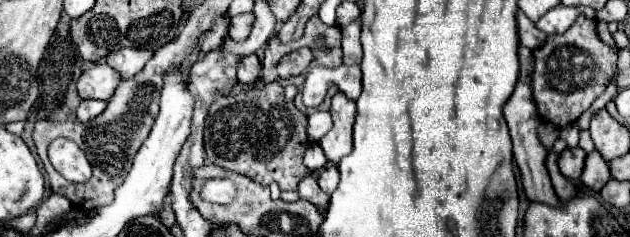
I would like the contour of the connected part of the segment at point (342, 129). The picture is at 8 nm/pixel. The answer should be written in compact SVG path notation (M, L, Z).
M341 91L331 99L331 117L333 129L319 141L321 149L327 155L327 161L339 163L353 149L353 123L357 115L357 105L353 99L347 99Z

